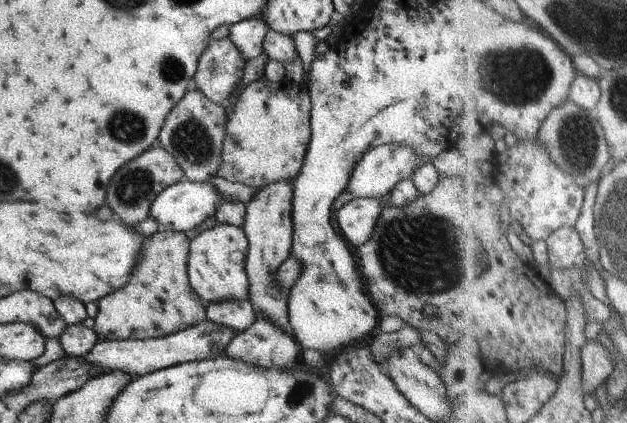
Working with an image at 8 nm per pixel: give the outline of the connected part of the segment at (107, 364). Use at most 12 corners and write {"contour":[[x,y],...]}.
{"contour":[[205,319],[164,337],[98,341],[88,366],[136,378],[218,358],[235,334]]}

